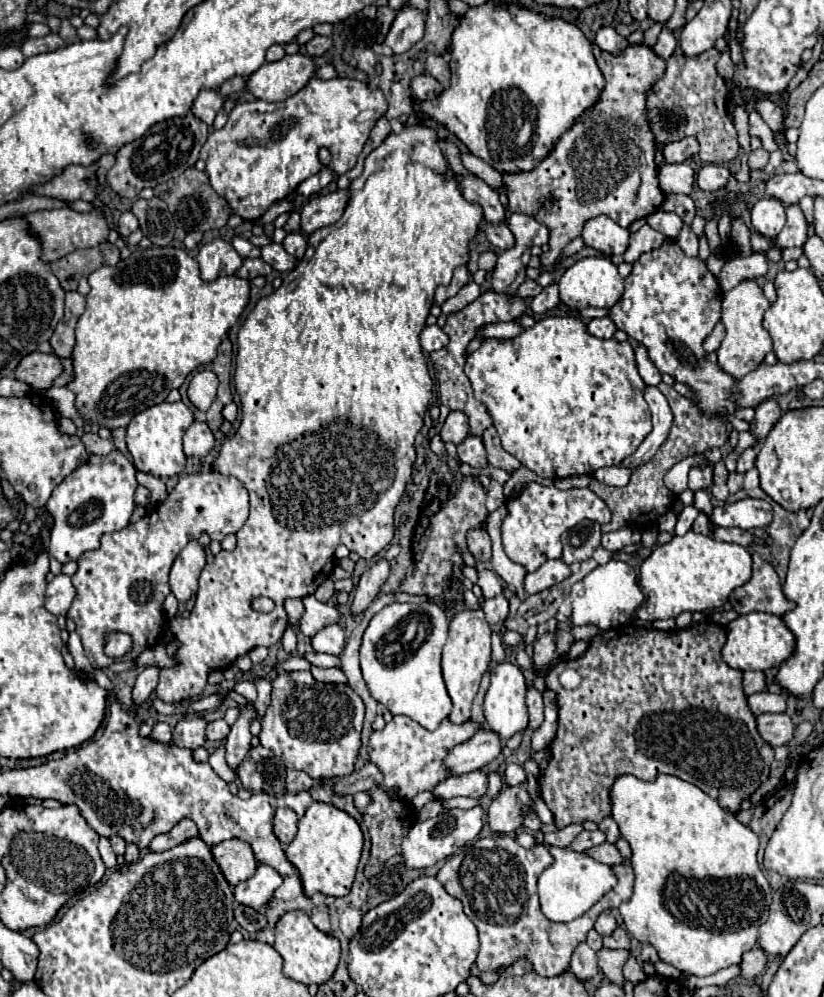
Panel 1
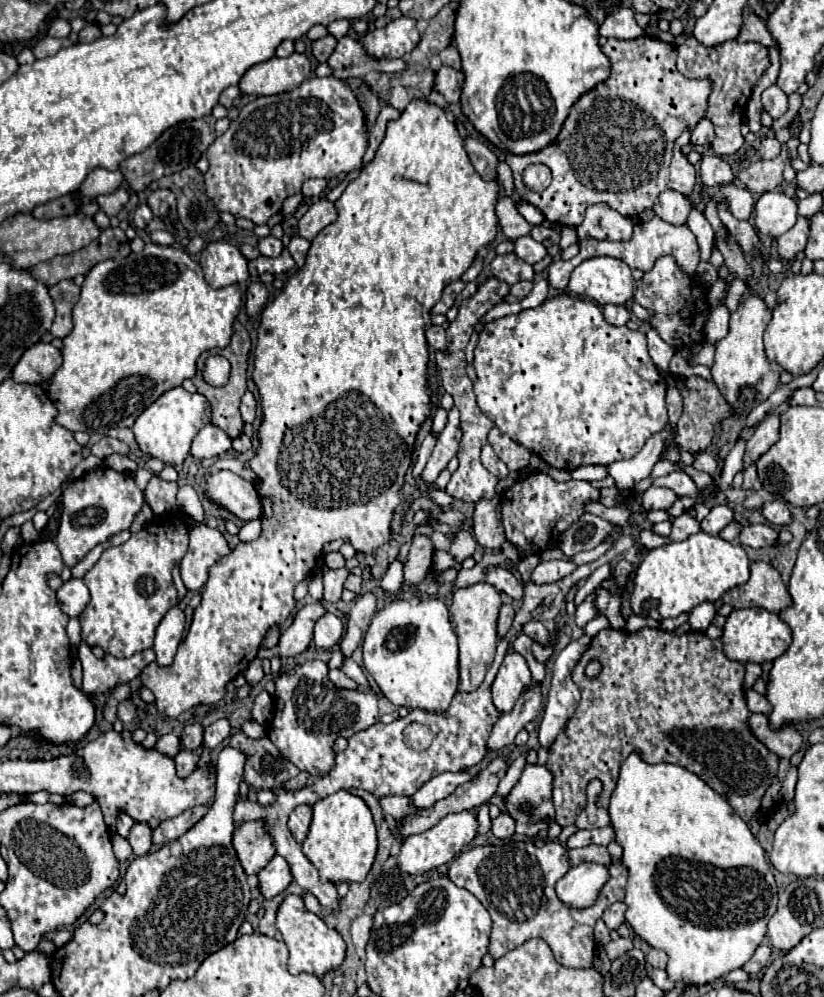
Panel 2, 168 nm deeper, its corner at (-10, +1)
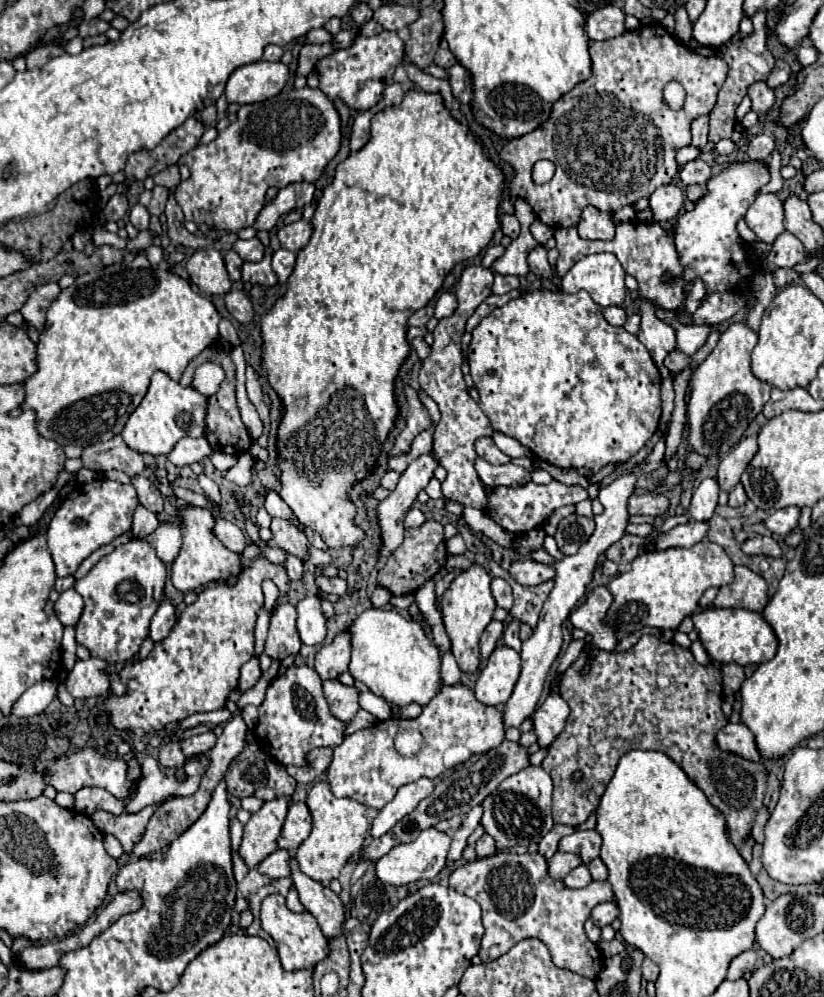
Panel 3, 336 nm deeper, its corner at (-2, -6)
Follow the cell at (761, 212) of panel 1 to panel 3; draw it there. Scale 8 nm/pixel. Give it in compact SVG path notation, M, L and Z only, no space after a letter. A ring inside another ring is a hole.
M757 194L745 214L747 226L761 242L773 242L783 228L783 202L775 194Z

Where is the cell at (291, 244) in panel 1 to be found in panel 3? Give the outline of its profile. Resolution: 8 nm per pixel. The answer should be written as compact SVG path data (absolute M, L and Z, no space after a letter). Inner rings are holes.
M285 248L277 250L277 252L273 254L273 258L271 258L271 268L273 268L273 272L277 274L277 280L279 280L281 284L285 284L285 280L289 278L289 274L291 274L293 268L295 268L295 254L289 252L289 250L285 250Z

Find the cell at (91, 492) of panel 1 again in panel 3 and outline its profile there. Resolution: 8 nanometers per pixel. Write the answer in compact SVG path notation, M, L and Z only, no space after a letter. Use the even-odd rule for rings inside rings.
M99 478L74 490L63 500L47 528L47 544L57 568L57 576L65 578L75 574L79 564L91 552L95 552L97 548L105 544L111 544L121 534L129 532L133 524L133 512L137 506L139 506L139 500L131 484Z

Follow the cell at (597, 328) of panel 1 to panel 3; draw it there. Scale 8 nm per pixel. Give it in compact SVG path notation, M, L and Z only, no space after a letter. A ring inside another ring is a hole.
M599 252L599 254L589 254L585 258L581 258L579 262L573 264L573 268L561 278L561 290L563 292L569 292L569 294L575 294L579 290L587 290L589 296L599 304L603 306L603 314L605 314L605 320L613 326L623 326L625 324L625 310L619 306L623 304L625 296L627 296L627 288L625 288L625 270L621 268L619 260L609 254L609 252Z

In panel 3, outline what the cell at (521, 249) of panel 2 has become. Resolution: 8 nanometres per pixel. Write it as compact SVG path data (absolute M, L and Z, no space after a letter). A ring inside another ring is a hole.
M537 246L531 254L529 254L529 258L527 258L527 262L529 262L529 270L535 274L535 276L539 276L539 278L553 278L553 268L551 268L551 264L547 262L547 250L543 248L543 246Z

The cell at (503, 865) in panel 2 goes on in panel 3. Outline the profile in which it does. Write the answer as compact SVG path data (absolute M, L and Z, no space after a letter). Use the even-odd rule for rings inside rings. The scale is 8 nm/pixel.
M499 852L489 858L477 858L473 862L457 866L449 876L449 886L465 896L477 900L483 910L485 934L481 940L479 956L483 962L495 960L507 950L511 950L519 940L537 938L541 940L551 956L555 966L571 970L575 974L595 980L601 968L601 952L597 944L589 942L585 936L583 924L589 918L591 910L613 898L611 884L591 882L587 888L567 888L563 880L553 880L547 874L547 860L539 854L525 852L525 868L519 854Z

